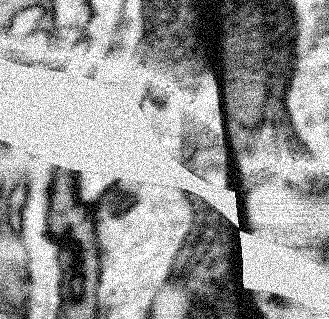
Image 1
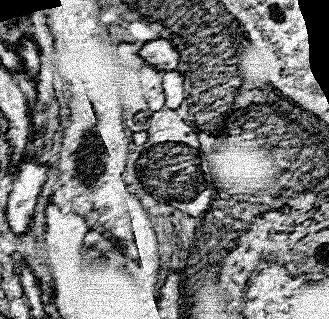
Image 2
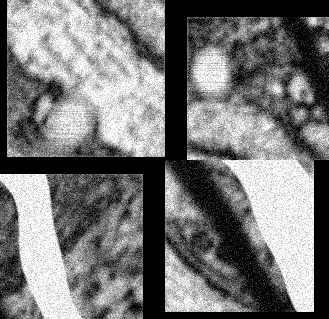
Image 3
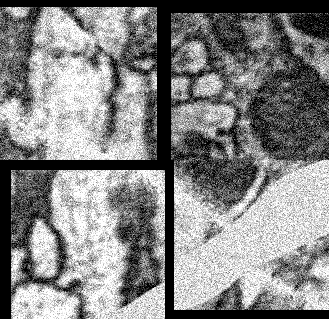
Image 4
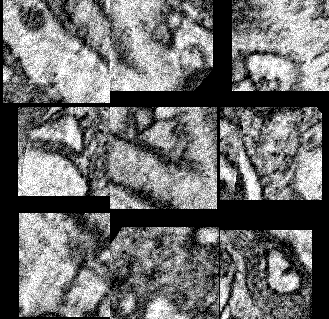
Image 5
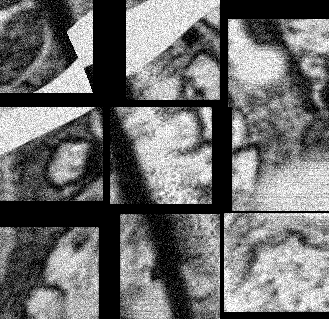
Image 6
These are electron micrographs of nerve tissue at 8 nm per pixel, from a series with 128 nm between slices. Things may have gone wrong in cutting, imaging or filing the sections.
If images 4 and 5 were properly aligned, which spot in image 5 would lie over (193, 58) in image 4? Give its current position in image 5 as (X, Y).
(265, 72)

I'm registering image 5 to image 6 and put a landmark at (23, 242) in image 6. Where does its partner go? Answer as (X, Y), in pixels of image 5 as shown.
(299, 317)

